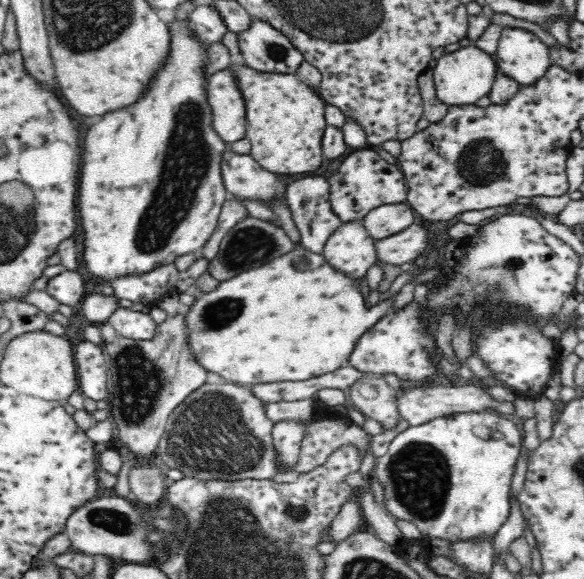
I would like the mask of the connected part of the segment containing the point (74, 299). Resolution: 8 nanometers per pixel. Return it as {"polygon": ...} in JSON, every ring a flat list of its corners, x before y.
{"polygon":[[65,271,54,276,46,289,60,304,76,307,85,299,85,280,77,271]]}

